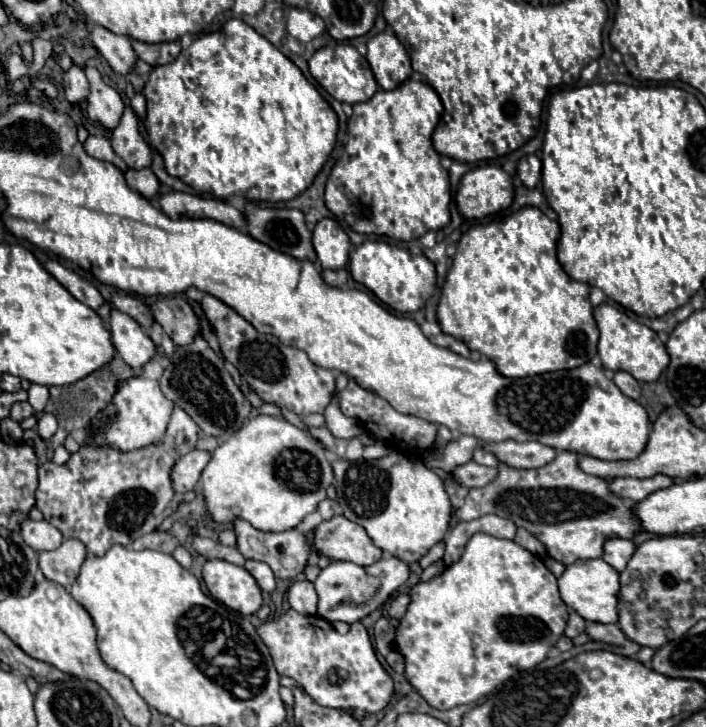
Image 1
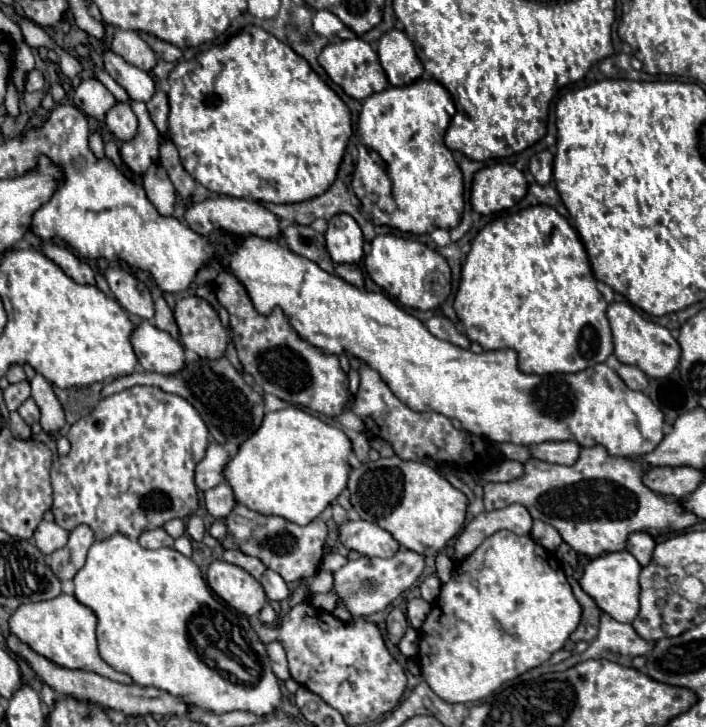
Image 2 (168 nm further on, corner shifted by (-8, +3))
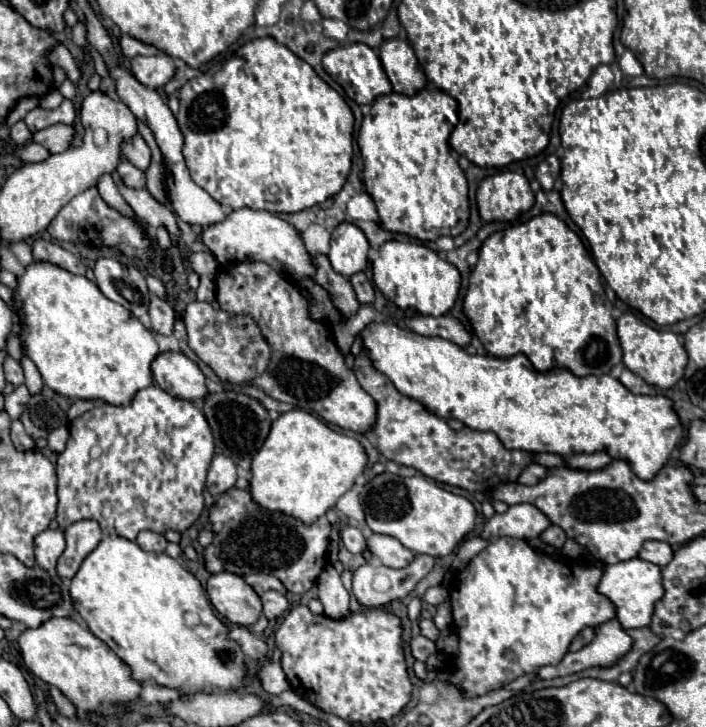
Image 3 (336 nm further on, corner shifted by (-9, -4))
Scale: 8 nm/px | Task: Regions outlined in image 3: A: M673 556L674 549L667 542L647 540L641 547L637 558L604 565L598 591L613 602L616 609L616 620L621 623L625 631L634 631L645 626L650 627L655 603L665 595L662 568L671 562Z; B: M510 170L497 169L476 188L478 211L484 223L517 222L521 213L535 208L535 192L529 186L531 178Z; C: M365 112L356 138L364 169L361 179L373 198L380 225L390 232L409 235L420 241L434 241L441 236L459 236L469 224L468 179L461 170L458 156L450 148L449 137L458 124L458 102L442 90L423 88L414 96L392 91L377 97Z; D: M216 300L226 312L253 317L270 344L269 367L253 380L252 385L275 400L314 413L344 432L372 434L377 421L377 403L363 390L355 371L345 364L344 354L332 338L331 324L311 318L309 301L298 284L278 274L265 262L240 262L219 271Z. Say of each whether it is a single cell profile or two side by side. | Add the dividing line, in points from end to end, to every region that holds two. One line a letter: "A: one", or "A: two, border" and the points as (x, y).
A: two, border (637, 557), (650, 561), (661, 568)
B: one
C: one
D: one

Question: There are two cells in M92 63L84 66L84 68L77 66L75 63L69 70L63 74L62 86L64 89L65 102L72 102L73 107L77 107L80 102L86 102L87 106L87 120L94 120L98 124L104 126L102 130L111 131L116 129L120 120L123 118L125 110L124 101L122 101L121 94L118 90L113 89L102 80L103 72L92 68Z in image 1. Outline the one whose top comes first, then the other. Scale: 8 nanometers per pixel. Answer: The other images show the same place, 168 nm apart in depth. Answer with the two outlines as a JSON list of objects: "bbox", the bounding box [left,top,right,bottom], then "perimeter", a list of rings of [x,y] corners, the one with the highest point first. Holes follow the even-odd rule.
[{"bbox":[62,63,90,107],"perimeter":[[[75,63],[63,75],[62,86],[65,102],[72,102],[73,107],[77,107],[80,102],[88,99],[90,83],[88,83],[88,79],[84,75],[83,68]]]},{"bbox":[83,63,124,130],"perimeter":[[[92,63],[84,66],[83,71],[90,83],[90,95],[85,100],[87,106],[87,120],[94,120],[104,126],[102,130],[116,129],[123,118],[124,101],[118,90],[113,89],[102,80],[103,72],[92,68]]]}]

